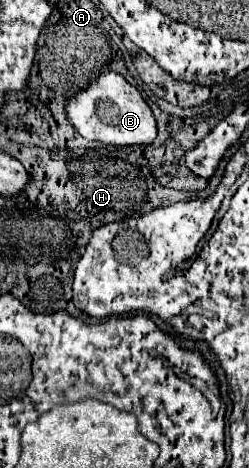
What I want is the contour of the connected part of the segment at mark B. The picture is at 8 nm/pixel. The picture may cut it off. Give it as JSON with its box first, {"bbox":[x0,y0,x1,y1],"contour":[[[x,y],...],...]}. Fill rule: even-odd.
{"bbox":[65,71,157,145],"contour":[[[117,71],[101,73],[91,85],[85,85],[85,89],[79,89],[75,95],[71,95],[65,105],[65,117],[85,139],[111,145],[147,145],[157,137],[157,125],[151,107],[141,97],[137,87],[127,83]]]}

